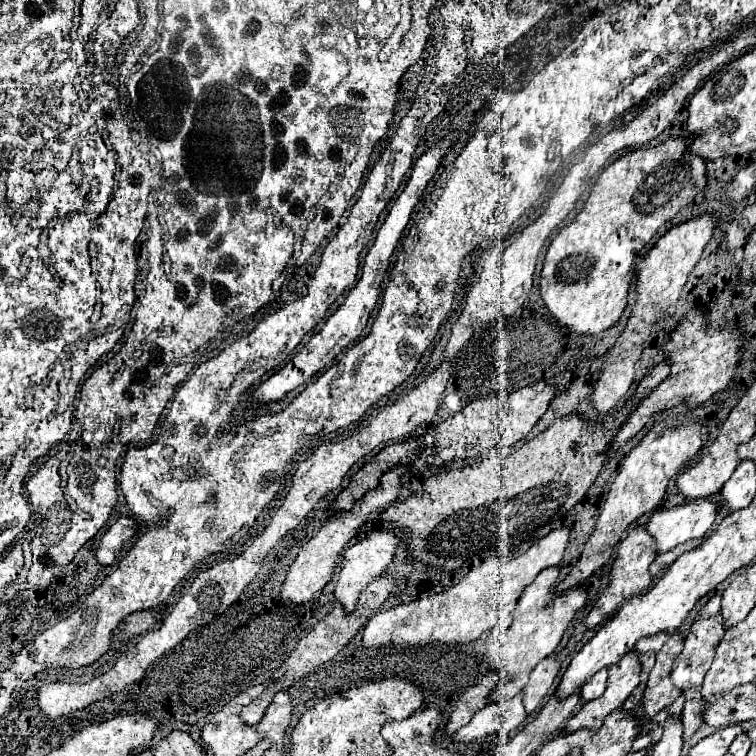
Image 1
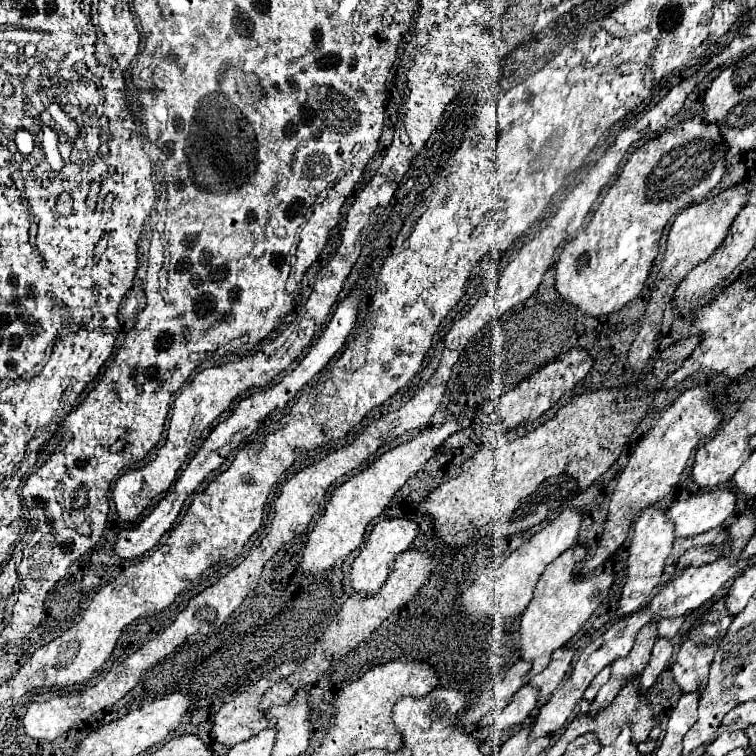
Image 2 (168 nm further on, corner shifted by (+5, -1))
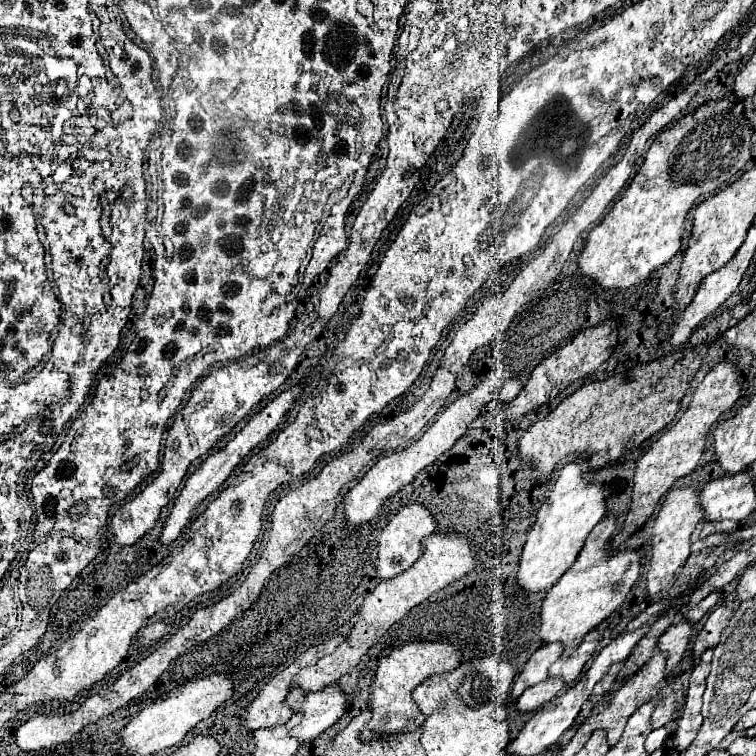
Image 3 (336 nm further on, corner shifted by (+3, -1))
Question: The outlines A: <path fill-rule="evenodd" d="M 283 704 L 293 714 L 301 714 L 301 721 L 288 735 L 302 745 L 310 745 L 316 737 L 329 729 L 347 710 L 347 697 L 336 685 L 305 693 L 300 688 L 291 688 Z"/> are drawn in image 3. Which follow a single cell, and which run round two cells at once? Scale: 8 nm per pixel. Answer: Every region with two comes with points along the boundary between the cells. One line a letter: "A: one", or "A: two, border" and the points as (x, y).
A: one

